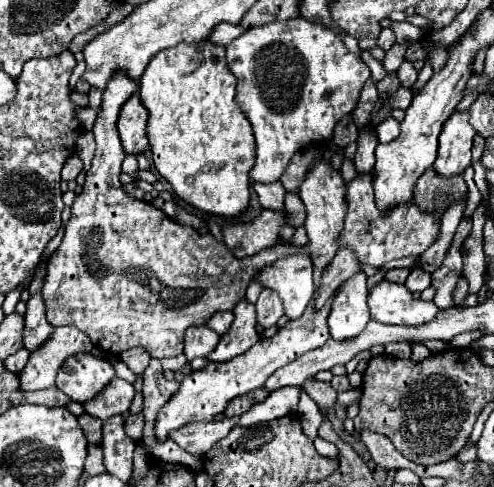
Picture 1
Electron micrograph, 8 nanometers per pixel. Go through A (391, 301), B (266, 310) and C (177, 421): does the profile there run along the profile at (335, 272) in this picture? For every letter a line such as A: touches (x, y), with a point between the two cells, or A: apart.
A: apart
B: apart
C: touches (320, 306)

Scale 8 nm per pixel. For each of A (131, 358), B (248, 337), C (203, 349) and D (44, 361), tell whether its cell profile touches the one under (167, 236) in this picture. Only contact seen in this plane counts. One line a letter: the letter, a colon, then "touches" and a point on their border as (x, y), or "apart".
A: touches (135, 347)
B: touches (237, 303)
C: touches (185, 331)
D: touches (79, 330)

